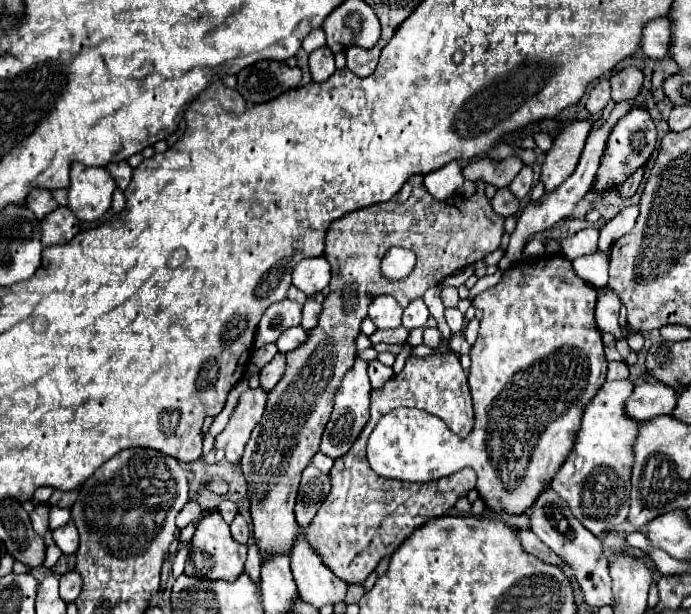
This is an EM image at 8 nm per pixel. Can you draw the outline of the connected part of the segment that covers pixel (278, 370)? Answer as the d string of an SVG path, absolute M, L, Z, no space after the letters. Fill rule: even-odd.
M278 354L278 358L274 358L272 362L268 362L268 364L260 370L260 388L262 388L264 392L270 392L270 390L278 384L278 380L282 378L284 370L286 370L286 360L284 360L282 354Z

